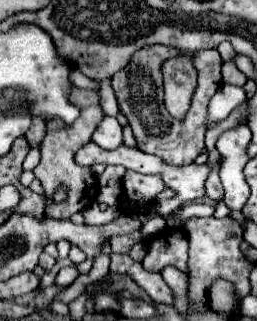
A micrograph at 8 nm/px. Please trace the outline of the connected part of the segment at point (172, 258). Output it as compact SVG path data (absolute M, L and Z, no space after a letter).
M166 229L158 237L150 239L146 245L146 257L142 261L146 271L162 271L166 265L174 265L186 271L188 259L188 239L180 229Z

